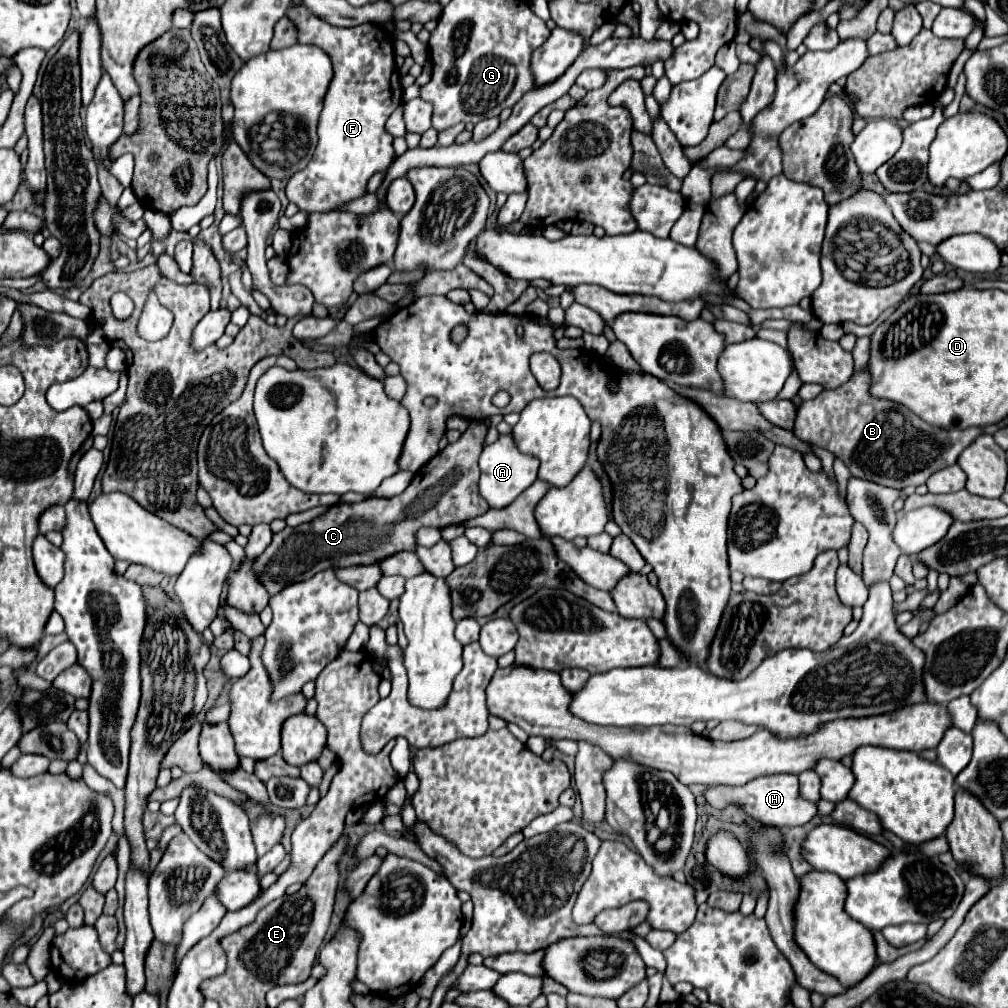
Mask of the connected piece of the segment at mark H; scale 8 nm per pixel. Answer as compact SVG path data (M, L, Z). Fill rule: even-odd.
M770 775L770 777L760 777L752 779L750 783L742 787L726 787L726 785L716 785L706 791L708 803L712 803L716 809L722 809L724 805L738 803L742 811L760 821L762 825L774 825L774 827L794 827L794 825L806 825L816 813L818 807L816 803L804 799L800 795L800 785L796 775Z

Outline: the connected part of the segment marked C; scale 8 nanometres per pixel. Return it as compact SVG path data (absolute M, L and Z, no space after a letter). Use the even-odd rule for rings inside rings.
M472 421L470 427L462 433L462 437L456 443L446 445L444 451L440 451L436 457L432 457L424 467L420 467L412 479L412 483L406 487L404 493L390 497L390 499L366 499L360 503L338 503L326 513L318 515L310 523L298 525L298 527L284 527L280 533L274 533L272 543L264 549L260 557L254 559L252 571L256 573L258 581L266 587L270 595L280 593L286 585L306 581L314 577L318 571L324 569L344 569L354 565L376 565L384 561L386 557L400 553L400 551L416 551L416 531L420 527L448 527L466 523L472 517L478 517L490 509L486 499L478 491L478 457L482 453L482 443L486 437L486 423L484 421Z

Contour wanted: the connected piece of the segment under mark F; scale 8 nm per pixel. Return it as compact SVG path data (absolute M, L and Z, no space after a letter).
M290 3L286 17L296 25L298 43L320 47L332 59L334 67L332 87L324 97L324 109L318 121L316 153L304 171L292 175L286 185L286 197L290 203L298 205L300 211L328 211L338 203L364 195L368 179L388 169L396 157L392 147L394 137L386 131L386 121L402 103L404 95L400 71L394 63L394 37L372 23L334 27L318 19L304 3Z

